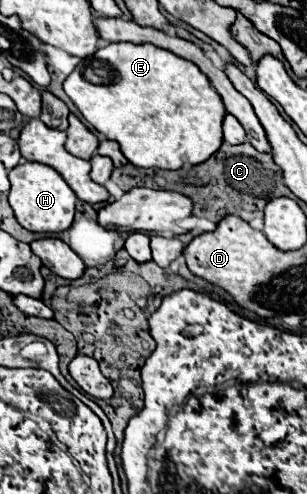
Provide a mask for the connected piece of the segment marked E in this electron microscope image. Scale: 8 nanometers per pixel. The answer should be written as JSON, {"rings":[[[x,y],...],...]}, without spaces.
{"rings":[[[113,42],[97,48],[91,56],[83,58],[71,76],[63,82],[65,94],[79,108],[83,118],[99,130],[103,136],[119,142],[125,158],[139,168],[165,168],[177,170],[185,164],[205,162],[213,152],[219,150],[223,138],[229,144],[245,142],[245,132],[233,114],[225,116],[223,100],[211,88],[211,82],[203,72],[189,60],[175,56],[155,44],[131,44]]]}

